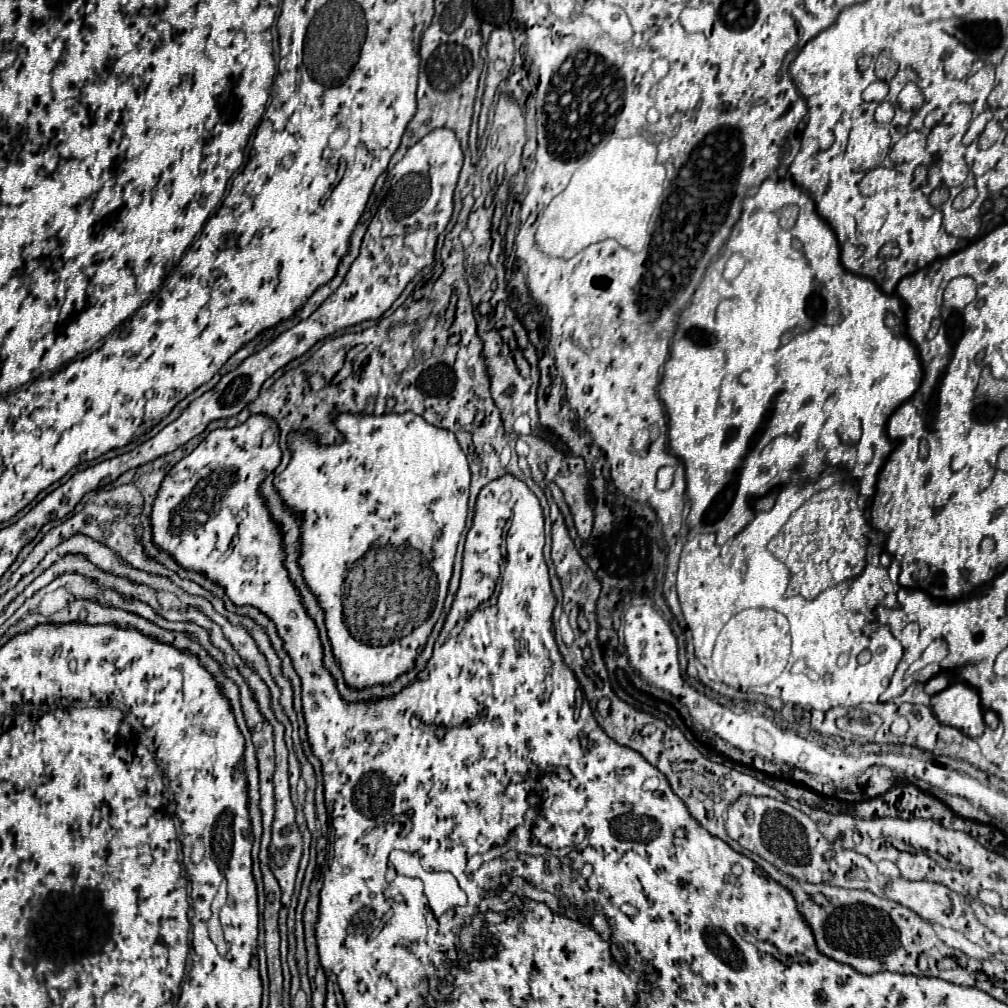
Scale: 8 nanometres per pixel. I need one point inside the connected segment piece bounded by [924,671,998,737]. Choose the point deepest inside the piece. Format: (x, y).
(959, 701)

